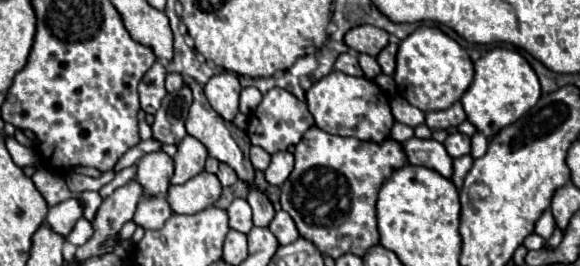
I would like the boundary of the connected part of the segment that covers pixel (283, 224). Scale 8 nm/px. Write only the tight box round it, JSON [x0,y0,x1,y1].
[268,210,300,244]

